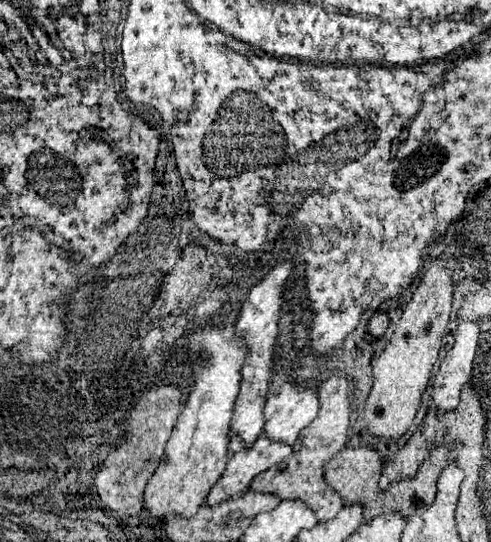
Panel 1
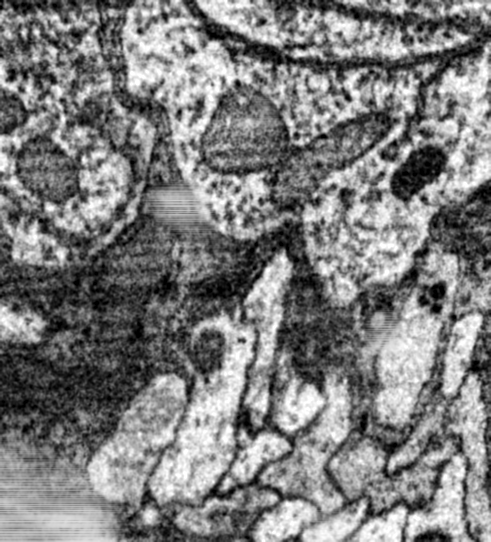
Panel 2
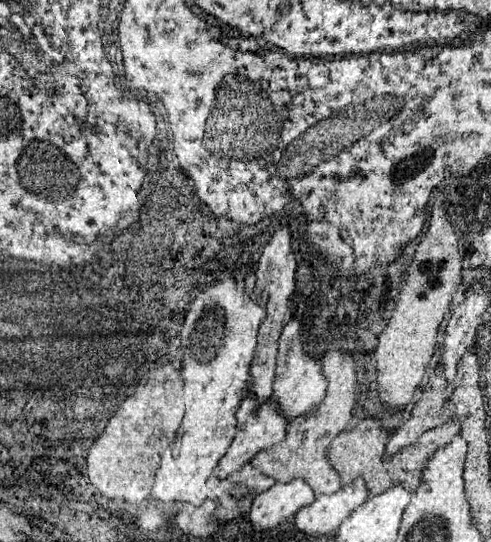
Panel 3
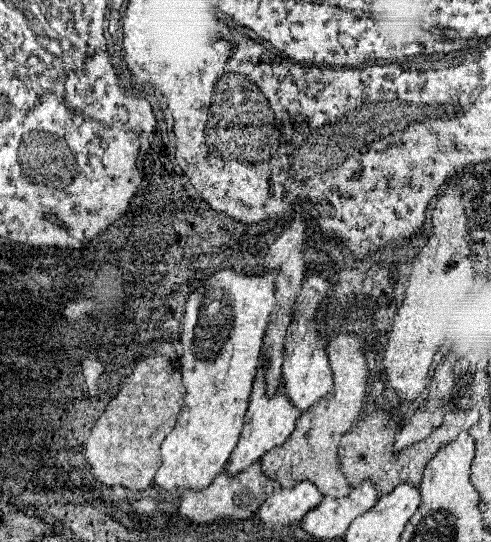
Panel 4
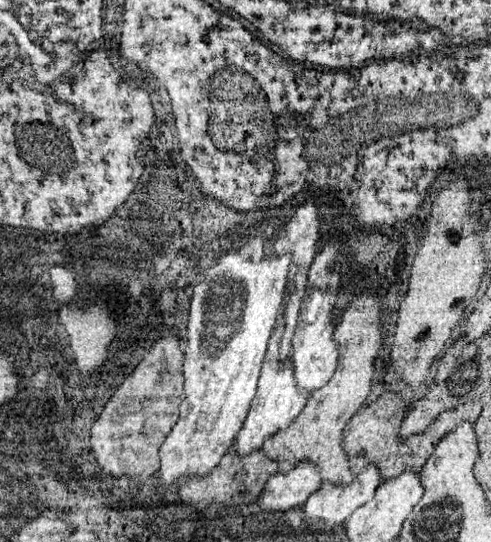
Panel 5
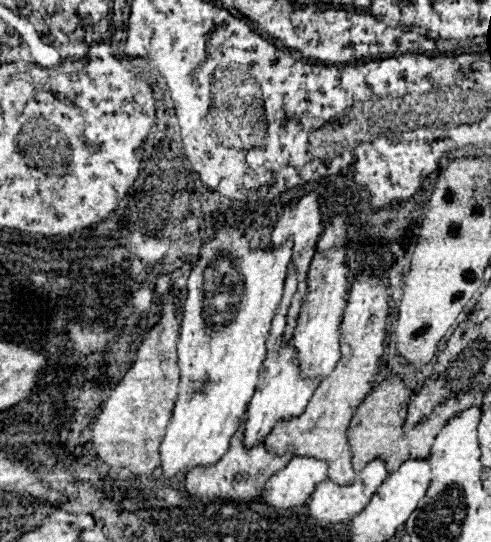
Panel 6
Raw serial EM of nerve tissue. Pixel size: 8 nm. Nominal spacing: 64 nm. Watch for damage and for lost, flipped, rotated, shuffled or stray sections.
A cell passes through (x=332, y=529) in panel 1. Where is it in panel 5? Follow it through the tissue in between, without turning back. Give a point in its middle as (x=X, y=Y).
(x=334, y=504)

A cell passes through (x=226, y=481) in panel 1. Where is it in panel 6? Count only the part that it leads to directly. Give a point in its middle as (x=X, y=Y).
(x=280, y=394)

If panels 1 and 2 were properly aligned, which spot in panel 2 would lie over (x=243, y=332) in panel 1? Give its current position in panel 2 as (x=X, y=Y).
(x=244, y=334)

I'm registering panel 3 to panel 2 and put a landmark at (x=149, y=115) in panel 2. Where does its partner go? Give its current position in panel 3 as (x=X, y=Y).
(x=148, y=112)

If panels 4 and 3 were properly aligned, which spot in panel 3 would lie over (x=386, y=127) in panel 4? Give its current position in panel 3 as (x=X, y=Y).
(x=385, y=115)

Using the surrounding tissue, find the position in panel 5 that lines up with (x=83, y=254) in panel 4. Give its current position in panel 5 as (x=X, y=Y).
(x=82, y=249)

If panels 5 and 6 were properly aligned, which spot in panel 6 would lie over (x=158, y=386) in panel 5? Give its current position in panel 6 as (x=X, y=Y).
(x=156, y=383)

